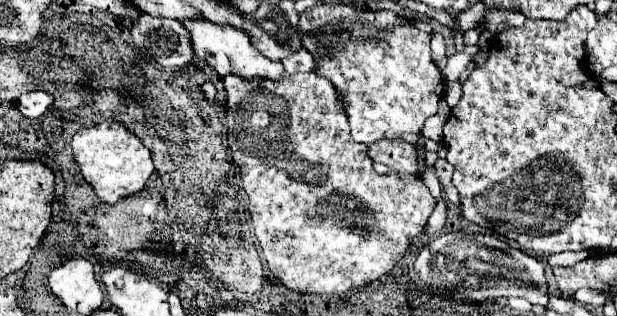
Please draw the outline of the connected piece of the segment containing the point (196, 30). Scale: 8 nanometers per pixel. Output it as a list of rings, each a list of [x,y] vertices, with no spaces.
[[[181,19],[181,25],[189,31],[193,53],[199,59],[205,59],[219,75],[239,75],[245,79],[253,77],[269,77],[269,79],[281,79],[283,77],[283,65],[273,63],[267,57],[261,57],[253,45],[249,45],[249,37],[245,33],[237,33],[237,29],[219,27],[205,19]]]

